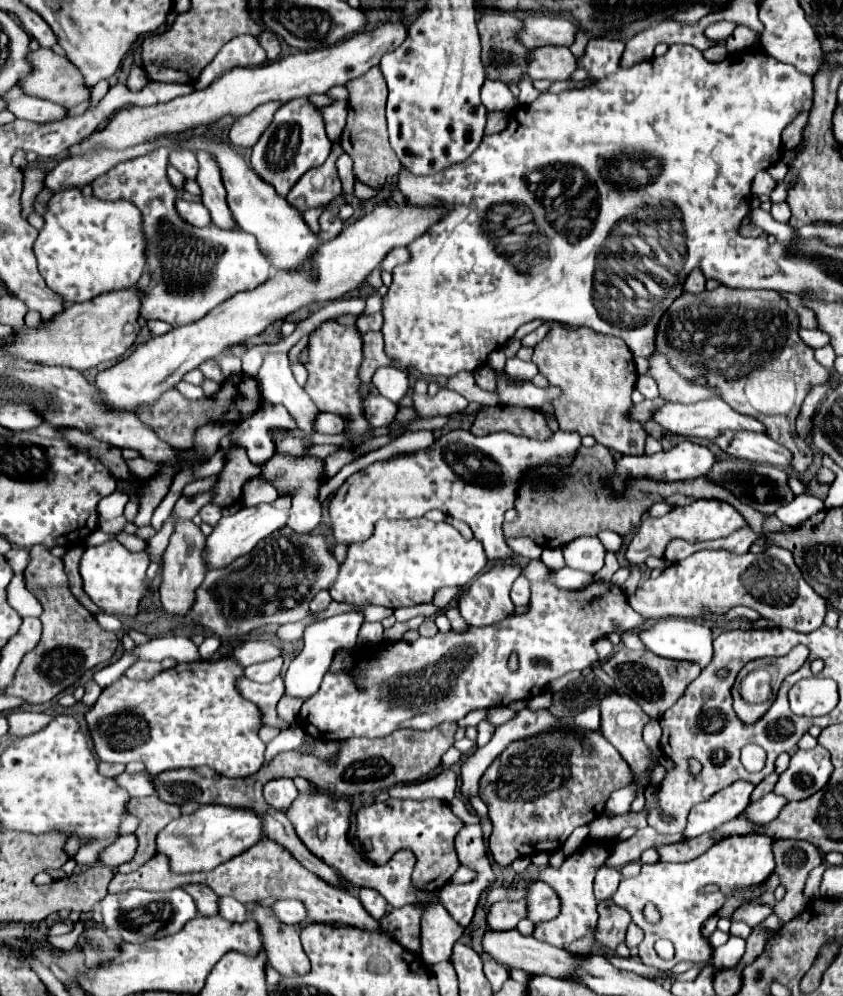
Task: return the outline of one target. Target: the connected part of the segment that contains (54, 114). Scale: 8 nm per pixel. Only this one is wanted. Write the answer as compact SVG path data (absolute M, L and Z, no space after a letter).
M21 88L9 90L5 94L5 100L9 104L7 108L17 118L23 118L23 120L29 120L29 122L39 122L39 124L51 122L51 120L61 120L67 112L63 106L57 106L55 102L27 96L25 92L21 92Z

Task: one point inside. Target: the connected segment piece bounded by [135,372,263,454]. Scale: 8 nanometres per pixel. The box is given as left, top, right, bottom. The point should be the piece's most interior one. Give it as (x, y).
(175, 419)

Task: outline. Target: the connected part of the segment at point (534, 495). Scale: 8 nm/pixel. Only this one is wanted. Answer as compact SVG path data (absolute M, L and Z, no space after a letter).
M595 444L591 448L581 446L581 450L577 450L577 458L573 458L563 472L555 466L537 466L537 470L529 470L529 474L521 478L521 490L517 490L517 520L505 522L505 536L529 536L543 548L561 548L573 538L595 536L601 530L613 530L625 536L641 522L641 514L655 502L685 506L699 498L717 498L737 506L747 524L755 532L761 530L761 512L741 504L733 494L729 494L729 490L705 478L695 478L689 482L655 482L655 478L633 478L633 482L629 482L629 490L625 490L625 498L609 498L609 490L601 486L601 474L609 474L609 470L613 470L613 462L615 458L611 452L605 446Z

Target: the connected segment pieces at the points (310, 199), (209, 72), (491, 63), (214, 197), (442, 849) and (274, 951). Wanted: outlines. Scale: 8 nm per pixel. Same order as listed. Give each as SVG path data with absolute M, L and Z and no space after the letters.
M333 144L333 150L325 164L309 170L297 186L287 194L287 202L299 210L305 212L309 208L325 208L333 198L342 194L342 185L337 176L335 160L341 154L341 146Z
M237 36L231 42L227 42L221 48L221 52L215 56L215 60L203 70L203 74L195 82L195 88L201 90L209 86L213 80L217 80L227 70L259 66L266 59L266 52L255 36Z
M493 12L493 14L483 14L479 20L479 36L481 36L481 60L487 70L489 80L501 80L507 86L519 84L527 76L527 66L529 66L529 48L521 44L517 34L521 32L521 20L509 12Z
M197 152L197 162L199 162L199 172L195 182L201 188L201 202L205 208L211 212L211 220L219 228L235 228L237 224L233 222L233 216L227 208L225 202L225 186L221 180L219 166L209 152Z
M389 798L385 802L375 802L371 806L361 806L355 812L357 828L355 838L361 844L365 858L381 866L395 852L411 850L415 854L415 870L413 884L421 890L439 892L445 884L451 882L451 876L459 868L459 860L455 854L455 834L463 828L463 822L451 812L447 802L441 800L400 800Z
M257 906L253 910L255 920L261 928L261 938L265 952L269 956L269 964L281 976L297 976L309 972L309 958L303 952L299 940L299 928L277 922L277 918L269 912L267 906Z

